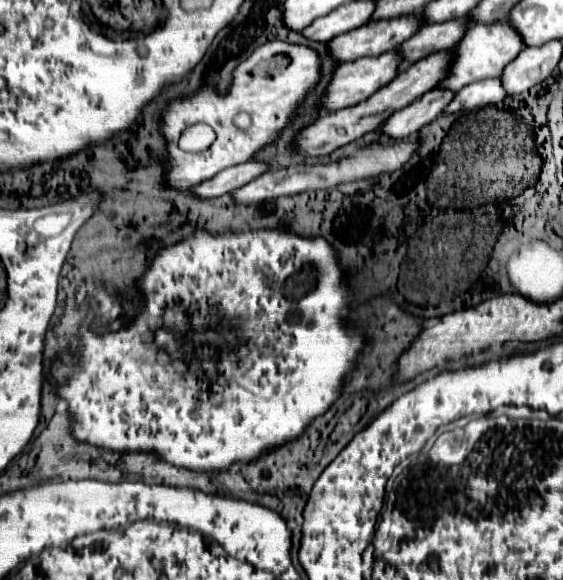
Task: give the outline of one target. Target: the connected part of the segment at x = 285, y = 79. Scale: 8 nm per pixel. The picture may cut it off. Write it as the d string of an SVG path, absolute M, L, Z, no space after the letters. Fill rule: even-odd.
M275 40L275 42L267 42L259 46L247 60L243 60L235 68L233 86L229 94L219 96L211 88L203 86L193 96L175 100L161 118L161 132L167 138L169 162L171 162L167 184L173 188L193 188L201 184L203 180L219 174L225 168L231 168L235 164L255 158L263 148L279 140L281 132L293 122L303 100L307 98L311 90L315 90L319 80L321 80L321 56L317 50L303 46L303 44ZM275 54L289 54L291 58L289 68L277 74L255 74L253 72L261 62L269 60ZM191 122L209 124L217 134L217 140L199 154L183 152L177 146L179 136Z

